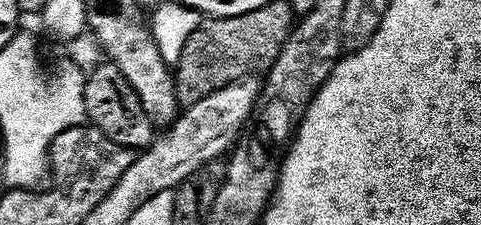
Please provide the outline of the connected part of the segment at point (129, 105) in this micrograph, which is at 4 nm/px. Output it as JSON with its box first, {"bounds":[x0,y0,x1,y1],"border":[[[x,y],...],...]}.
{"bounds":[84,62,154,150],"border":[[[110,62],[103,63],[98,65],[92,73],[89,71],[84,77],[87,123],[122,148],[143,150],[154,139],[152,119],[146,114],[146,110],[142,110],[142,102],[138,98],[138,94],[134,94],[130,82],[126,82],[126,78],[122,78],[120,71]]]}

